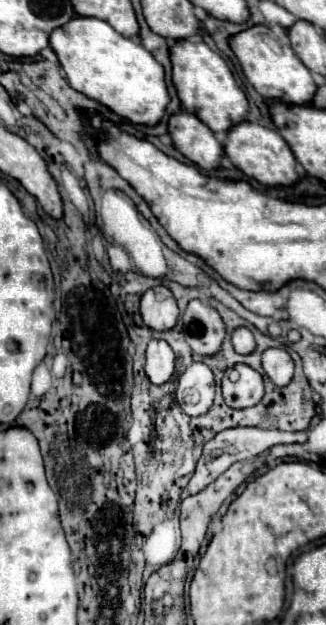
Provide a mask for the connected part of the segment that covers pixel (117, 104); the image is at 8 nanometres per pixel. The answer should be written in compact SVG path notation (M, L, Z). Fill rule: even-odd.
M74 17L50 33L50 47L66 73L66 81L86 97L106 105L120 117L140 125L156 125L168 99L162 65L134 37L124 37L106 21Z

